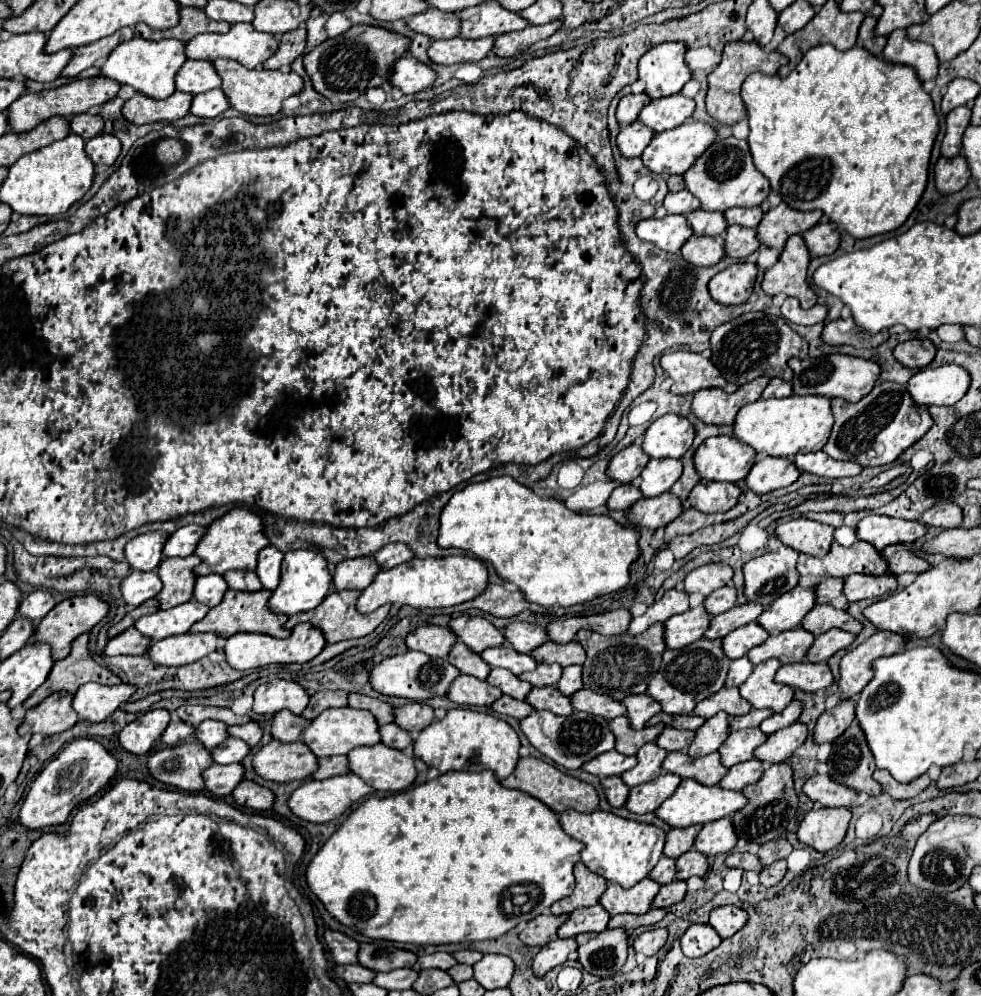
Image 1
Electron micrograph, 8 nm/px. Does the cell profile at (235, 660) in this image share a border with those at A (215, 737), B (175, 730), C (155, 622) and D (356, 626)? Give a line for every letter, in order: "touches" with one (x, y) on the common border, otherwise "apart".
A: apart
B: apart
C: apart
D: touches (313, 626)

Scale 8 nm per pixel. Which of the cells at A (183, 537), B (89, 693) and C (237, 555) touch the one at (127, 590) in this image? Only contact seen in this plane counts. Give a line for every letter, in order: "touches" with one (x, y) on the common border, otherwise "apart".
A: apart
B: apart
C: apart

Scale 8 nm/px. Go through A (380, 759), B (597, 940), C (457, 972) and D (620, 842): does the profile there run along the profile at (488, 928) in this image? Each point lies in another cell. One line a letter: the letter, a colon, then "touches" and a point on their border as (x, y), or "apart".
A: touches (402, 790)
B: apart
C: apart
D: touches (572, 837)

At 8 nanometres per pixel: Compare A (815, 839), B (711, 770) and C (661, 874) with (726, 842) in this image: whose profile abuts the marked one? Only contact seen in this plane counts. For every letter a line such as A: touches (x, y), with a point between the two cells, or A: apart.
A: apart
B: apart
C: apart

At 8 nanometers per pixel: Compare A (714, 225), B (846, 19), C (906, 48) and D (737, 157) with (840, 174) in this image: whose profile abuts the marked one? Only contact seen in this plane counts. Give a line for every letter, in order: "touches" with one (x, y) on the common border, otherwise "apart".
A: apart
B: touches (812, 48)
C: touches (904, 67)
D: touches (755, 165)

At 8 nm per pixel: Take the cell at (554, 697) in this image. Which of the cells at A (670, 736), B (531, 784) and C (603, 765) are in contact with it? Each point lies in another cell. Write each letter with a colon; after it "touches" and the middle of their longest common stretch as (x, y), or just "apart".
A: apart
B: apart
C: apart

